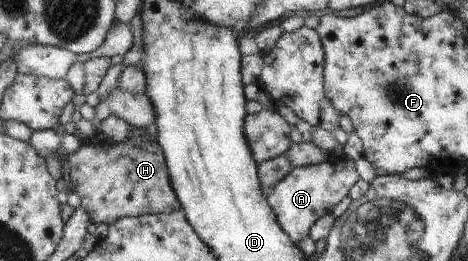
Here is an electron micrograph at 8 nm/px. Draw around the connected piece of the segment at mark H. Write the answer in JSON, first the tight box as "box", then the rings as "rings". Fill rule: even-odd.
{"box":[63,139,183,225],"rings":[[[127,139],[103,149],[95,140],[84,141],[75,154],[68,154],[65,160],[68,170],[63,170],[71,178],[79,205],[91,214],[93,223],[110,225],[127,217],[171,214],[183,210],[171,182],[164,150],[159,143],[147,142],[137,148]]]}

